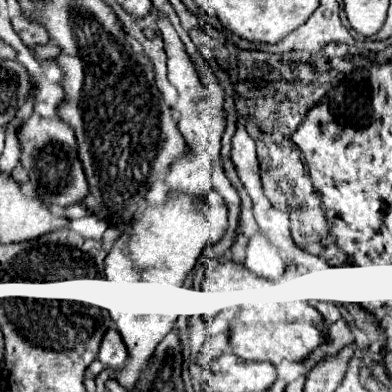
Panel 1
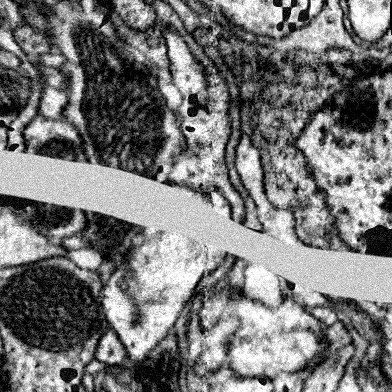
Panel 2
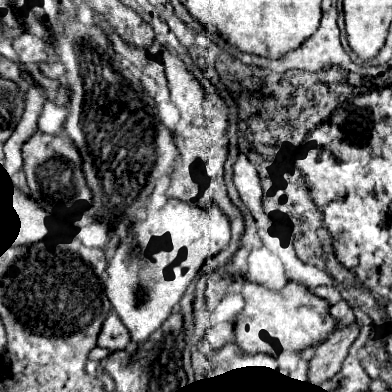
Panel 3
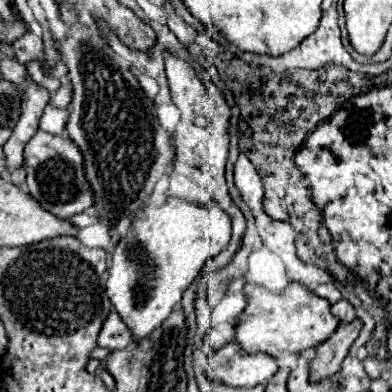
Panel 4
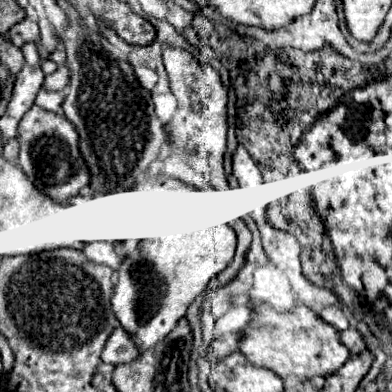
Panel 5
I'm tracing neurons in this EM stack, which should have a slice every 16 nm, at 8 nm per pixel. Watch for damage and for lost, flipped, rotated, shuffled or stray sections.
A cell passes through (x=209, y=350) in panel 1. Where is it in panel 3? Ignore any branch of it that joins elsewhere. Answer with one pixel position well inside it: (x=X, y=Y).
(x=222, y=334)

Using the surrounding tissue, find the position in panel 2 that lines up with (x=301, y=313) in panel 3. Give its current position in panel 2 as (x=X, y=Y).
(x=297, y=334)

